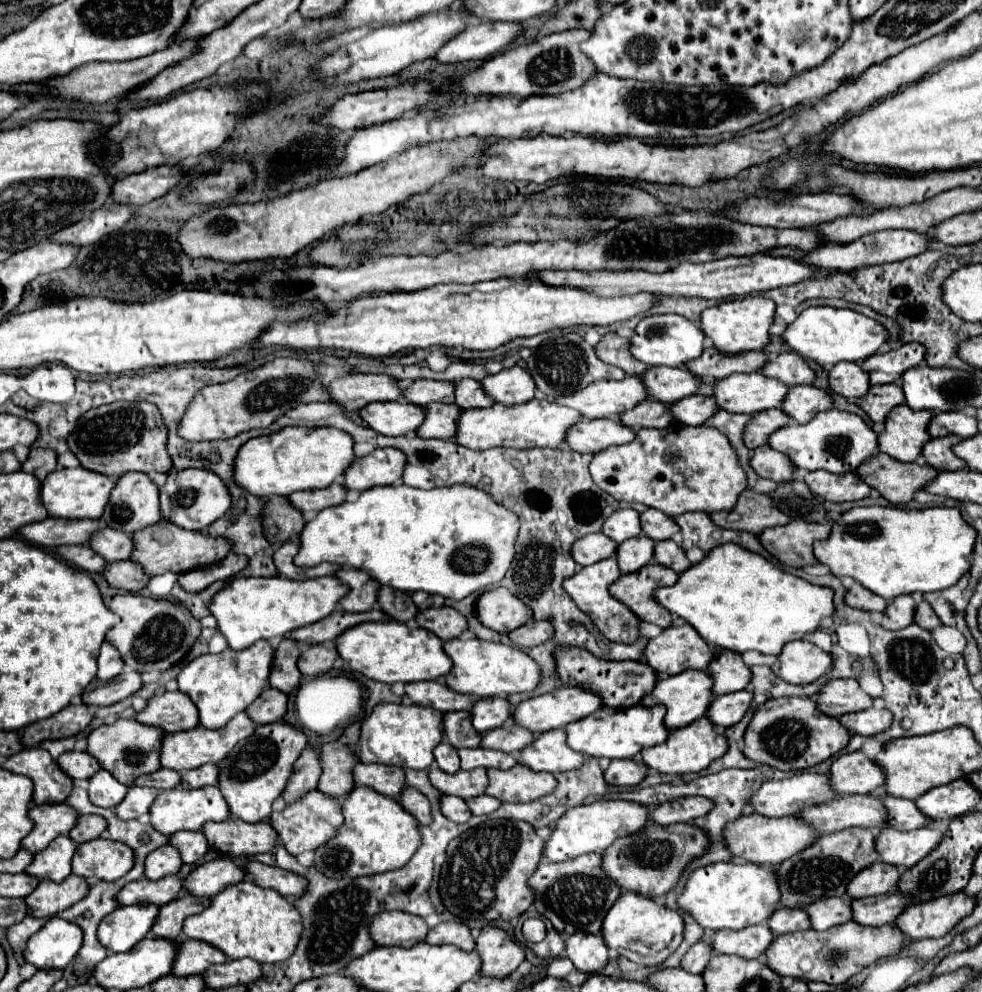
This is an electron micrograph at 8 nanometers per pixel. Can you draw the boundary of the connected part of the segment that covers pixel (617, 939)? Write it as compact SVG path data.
M622 893L602 923L602 937L608 949L626 955L640 965L658 965L662 957L672 953L682 941L682 917L678 911L670 911L662 903L636 897L634 893Z

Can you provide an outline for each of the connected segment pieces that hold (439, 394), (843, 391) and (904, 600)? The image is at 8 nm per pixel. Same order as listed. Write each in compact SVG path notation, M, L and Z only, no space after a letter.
M418 379L418 381L414 381L414 383L410 383L408 387L402 389L402 397L408 403L420 405L420 407L424 407L424 405L428 405L432 401L438 401L438 403L454 403L452 385L454 383L448 383L448 381Z
M842 361L828 371L828 387L832 393L838 393L852 401L868 391L868 373L864 373L858 363Z
M910 595L896 597L894 601L888 603L888 609L884 609L884 619L880 621L880 625L890 631L898 631L898 629L908 627L914 617L914 607L916 607L916 603Z

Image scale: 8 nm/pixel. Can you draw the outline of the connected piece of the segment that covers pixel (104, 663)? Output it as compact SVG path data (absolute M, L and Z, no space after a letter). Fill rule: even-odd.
M102 643L102 649L100 649L100 657L98 657L98 673L96 677L100 681L108 681L112 677L116 677L122 669L122 661L120 661L120 655L112 649L112 645L106 645Z

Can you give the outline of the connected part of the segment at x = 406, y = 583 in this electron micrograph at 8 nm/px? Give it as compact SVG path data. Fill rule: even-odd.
M401 484L388 485L384 491L382 487L372 487L362 491L358 501L354 503L344 501L336 507L328 507L320 511L312 521L308 521L300 531L300 551L294 557L294 563L298 567L314 567L322 561L336 565L350 565L354 569L366 571L380 585L388 585L404 593L414 593L414 591L426 591L430 595L436 593L446 599L458 601L478 589L484 591L488 585L502 581L514 557L516 533L518 533L518 517L512 511L504 509L502 505L494 503L484 491L474 487L454 485L442 489L438 487L414 489ZM472 545L482 545L486 553L480 553L480 549L472 549ZM459 548L460 557L452 561L453 554Z

